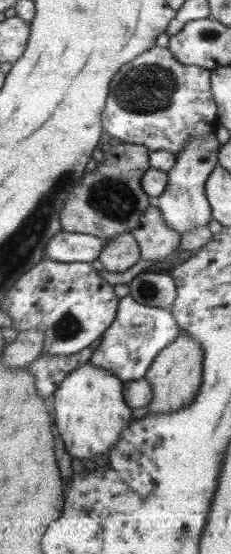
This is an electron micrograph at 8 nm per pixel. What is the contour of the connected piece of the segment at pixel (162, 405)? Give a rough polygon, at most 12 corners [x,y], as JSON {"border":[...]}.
{"border":[[180,330],[145,372],[147,414],[188,407],[202,382],[202,349]]}

